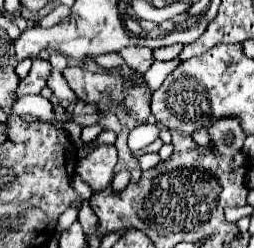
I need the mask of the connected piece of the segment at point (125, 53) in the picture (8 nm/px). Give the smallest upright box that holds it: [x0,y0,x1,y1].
[119,46,155,74]

